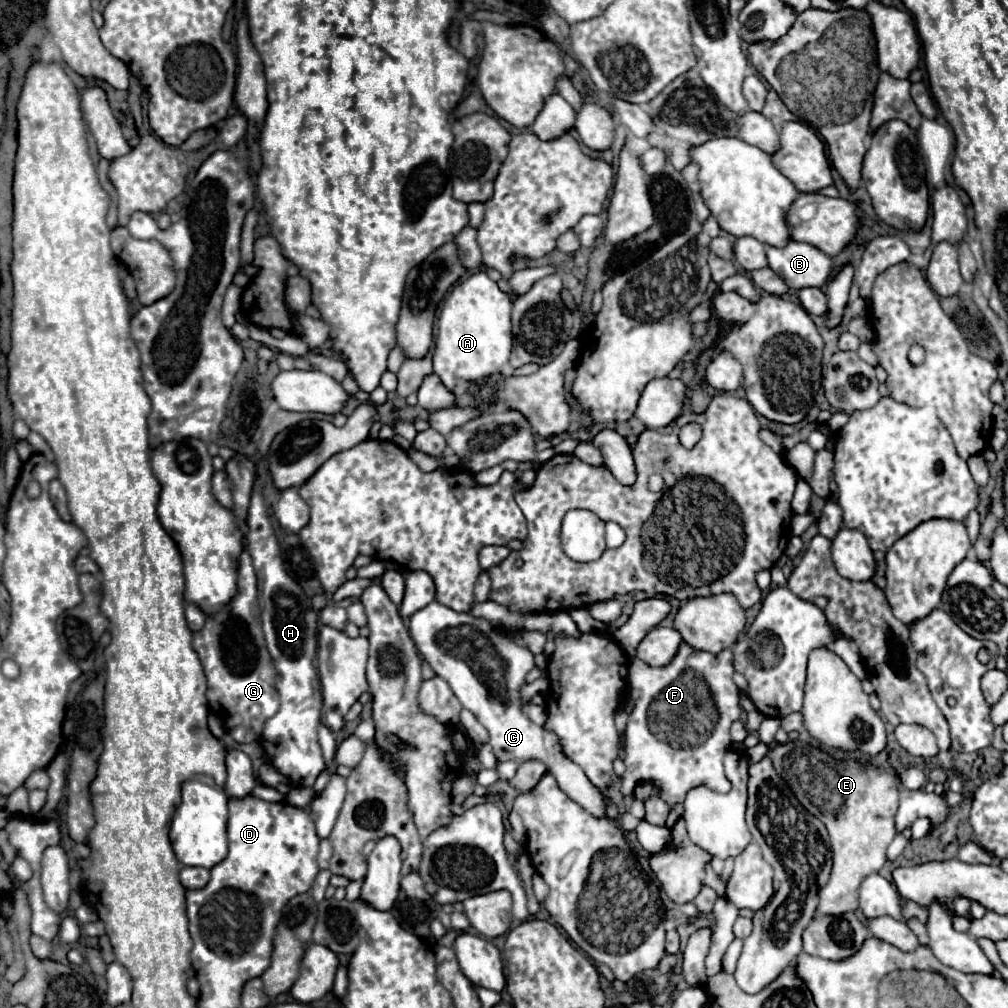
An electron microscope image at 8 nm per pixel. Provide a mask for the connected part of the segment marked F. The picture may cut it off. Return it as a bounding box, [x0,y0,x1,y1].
[621,642,741,806]

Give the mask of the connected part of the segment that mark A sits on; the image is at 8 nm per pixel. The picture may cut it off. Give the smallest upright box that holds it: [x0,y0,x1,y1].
[433,272,511,388]

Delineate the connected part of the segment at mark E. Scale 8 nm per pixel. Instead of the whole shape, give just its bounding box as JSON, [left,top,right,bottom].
[769,742,899,916]

